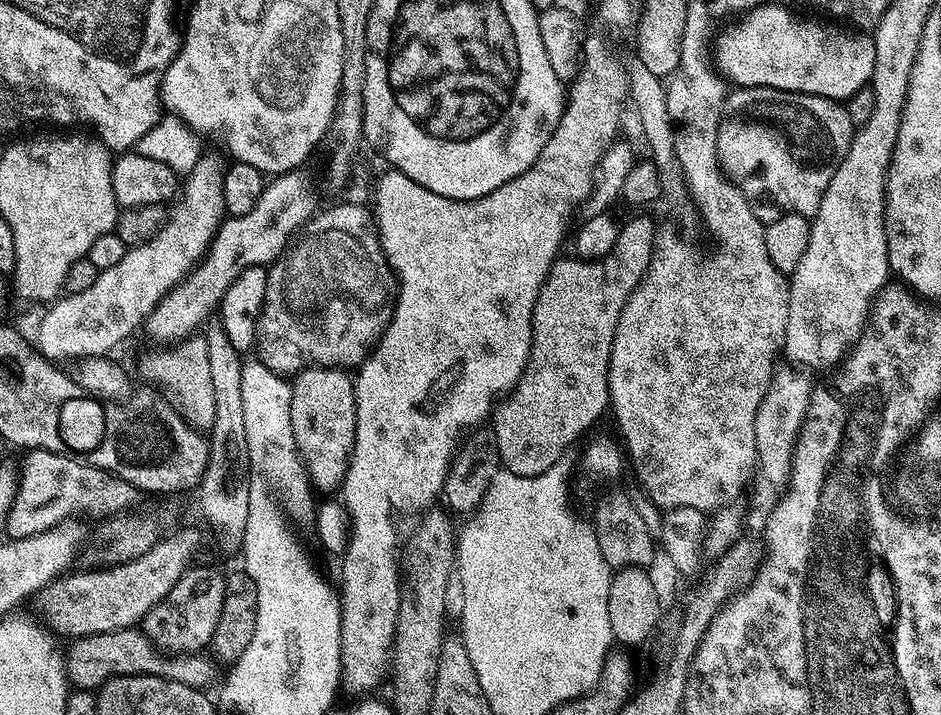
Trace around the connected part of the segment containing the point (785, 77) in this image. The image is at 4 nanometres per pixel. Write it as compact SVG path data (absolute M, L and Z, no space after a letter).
M769 2L766 5L758 5L743 17L745 19L741 24L736 24L733 28L728 28L724 33L717 35L714 40L714 54L716 57L717 67L723 72L729 81L733 80L733 85L741 88L773 88L774 90L786 90L787 92L801 92L802 94L810 94L811 96L821 96L827 100L835 100L837 102L847 102L854 94L858 94L858 90L869 87L872 83L872 75L874 74L874 42L871 35L868 34L852 34L856 36L847 36L844 32L839 32L836 28L827 28L824 24L819 24L816 20L799 20L794 13L788 8L783 8L780 4Z

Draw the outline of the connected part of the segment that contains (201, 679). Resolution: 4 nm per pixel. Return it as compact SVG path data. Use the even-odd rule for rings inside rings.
M139 627L123 628L97 636L81 636L71 641L72 649L66 652L66 667L71 683L76 688L96 690L116 676L160 676L162 679L180 682L192 688L207 689L207 684L216 676L216 668L200 652L169 654L156 647Z

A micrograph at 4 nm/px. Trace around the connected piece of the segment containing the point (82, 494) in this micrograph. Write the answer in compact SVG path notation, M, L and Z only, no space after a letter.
M34 448L23 453L24 465L18 468L16 496L9 510L6 532L11 539L21 540L57 527L75 512L108 512L116 514L127 509L134 489L121 476L103 467L84 464L83 459L63 456Z

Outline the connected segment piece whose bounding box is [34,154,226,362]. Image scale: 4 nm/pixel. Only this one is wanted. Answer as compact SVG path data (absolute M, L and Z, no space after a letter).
M208 154L201 155L194 170L187 173L185 180L188 181L185 184L183 181L182 191L175 201L176 209L174 207L171 209L168 221L162 230L144 244L129 247L117 265L110 266L104 271L97 271L94 286L81 292L61 295L47 309L49 312L41 318L40 325L36 328L36 340L34 339L40 356L51 362L64 362L60 360L80 362L90 356L108 356L111 348L118 347L135 328L139 329L154 310L154 306L160 304L160 299L195 268L197 261L207 252L209 244L215 238L216 231L220 229L226 216L222 198L223 177L222 164Z

